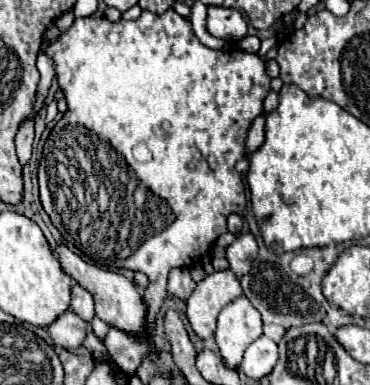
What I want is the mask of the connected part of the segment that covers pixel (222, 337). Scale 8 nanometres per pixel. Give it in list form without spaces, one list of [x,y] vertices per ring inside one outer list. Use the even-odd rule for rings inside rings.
[[[240,295],[222,309],[214,337],[220,355],[228,367],[236,369],[242,361],[242,353],[246,351],[246,347],[260,335],[262,317],[244,295]]]

